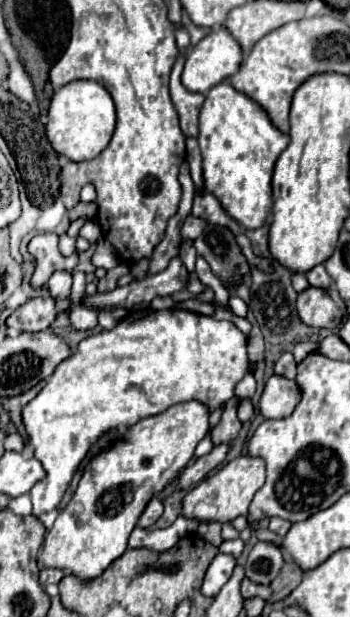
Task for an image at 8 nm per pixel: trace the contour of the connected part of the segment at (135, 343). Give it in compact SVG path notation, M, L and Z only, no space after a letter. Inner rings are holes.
M186 309L130 311L114 329L100 331L84 339L78 345L78 351L56 367L44 389L22 411L28 443L34 447L34 457L46 469L46 477L30 489L34 515L42 515L58 507L88 447L104 431L130 427L144 417L158 415L168 407L190 399L198 399L214 409L234 395L234 387L244 379L246 373L246 335L232 321L218 321L214 317L198 315Z

